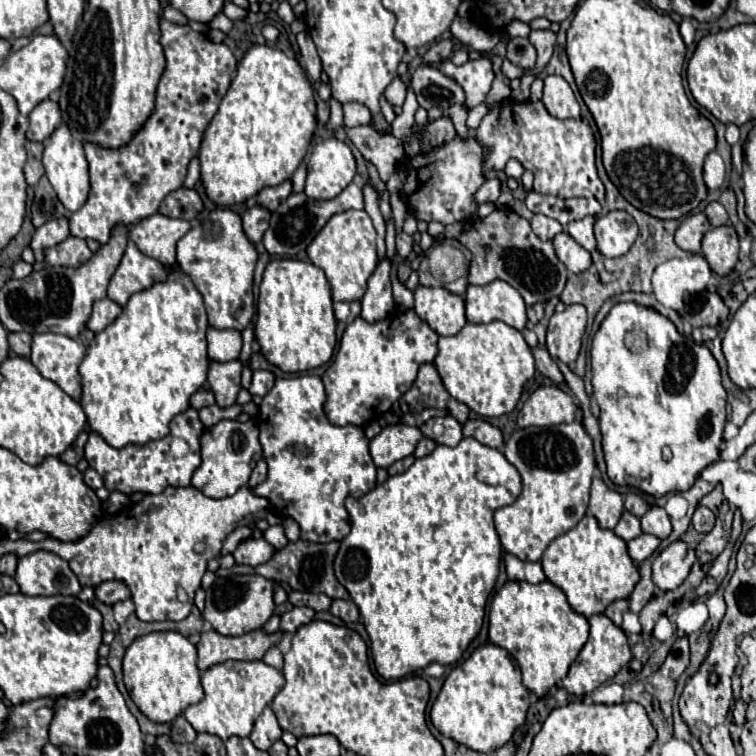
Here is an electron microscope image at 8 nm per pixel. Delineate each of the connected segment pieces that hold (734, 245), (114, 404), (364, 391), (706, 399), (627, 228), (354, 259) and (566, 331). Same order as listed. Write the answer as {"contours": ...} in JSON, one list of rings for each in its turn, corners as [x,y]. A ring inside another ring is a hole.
{"contours":[[[[717,226],[703,236],[703,256],[711,270],[725,276],[739,260],[739,238],[733,226]]],[[[179,264],[167,266],[167,278],[163,282],[155,282],[151,288],[141,290],[137,294],[133,294],[129,298],[129,302],[123,306],[123,312],[119,314],[119,318],[109,324],[103,332],[95,334],[95,338],[89,344],[89,352],[83,358],[83,362],[79,364],[79,374],[81,374],[81,384],[83,384],[83,396],[81,396],[81,406],[87,414],[87,422],[89,428],[95,430],[97,434],[101,434],[111,446],[115,448],[123,448],[129,444],[147,444],[151,440],[159,440],[165,438],[169,434],[169,422],[173,416],[181,414],[183,410],[189,408],[189,398],[207,382],[207,366],[209,366],[209,358],[207,358],[207,340],[205,340],[205,332],[207,332],[209,324],[207,324],[207,314],[205,314],[205,306],[203,306],[203,298],[201,294],[195,290],[191,278],[181,270]]],[[[413,310],[369,324],[361,316],[351,322],[339,342],[339,352],[323,372],[327,392],[325,414],[331,424],[363,426],[387,412],[393,402],[411,388],[423,362],[433,362],[437,354],[437,332],[431,330]]],[[[635,302],[613,306],[591,342],[591,368],[593,396],[601,408],[599,424],[607,474],[613,484],[631,486],[661,498],[669,492],[689,490],[701,470],[719,460],[723,426],[727,422],[727,392],[721,384],[717,360],[709,348],[679,334],[669,318],[655,314],[655,310],[643,310]],[[629,332],[633,332],[633,346],[627,344]]],[[[613,210],[597,216],[595,220],[595,238],[597,250],[607,258],[617,258],[629,252],[637,234],[637,224],[633,216],[623,210]]],[[[345,210],[341,214],[335,214],[311,240],[311,244],[307,246],[307,256],[315,266],[323,268],[323,272],[327,274],[333,300],[361,300],[367,288],[367,278],[377,268],[375,228],[369,214],[365,210]]],[[[571,304],[563,312],[555,312],[547,328],[549,354],[565,364],[573,364],[581,350],[585,326],[587,326],[587,310],[583,304]]]]}

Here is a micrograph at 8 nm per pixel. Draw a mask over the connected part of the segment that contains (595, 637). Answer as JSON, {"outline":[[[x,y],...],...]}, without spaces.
{"outline":[[[603,614],[591,616],[589,626],[591,626],[589,640],[585,642],[577,660],[571,664],[569,674],[563,678],[563,686],[567,688],[569,694],[575,694],[575,696],[593,692],[597,686],[601,686],[603,682],[613,678],[631,660],[631,650],[629,650],[625,632],[619,626],[615,626],[607,616],[603,616]]]}

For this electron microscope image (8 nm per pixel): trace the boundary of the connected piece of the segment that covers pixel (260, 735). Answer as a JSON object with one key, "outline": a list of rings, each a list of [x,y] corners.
{"outline":[[[267,706],[267,708],[261,712],[261,716],[257,718],[255,728],[253,728],[253,732],[251,732],[249,738],[251,738],[251,742],[253,742],[259,750],[267,750],[273,742],[277,742],[277,740],[281,738],[281,734],[283,734],[283,730],[281,730],[281,726],[277,724],[277,718],[275,718],[271,706]]]}

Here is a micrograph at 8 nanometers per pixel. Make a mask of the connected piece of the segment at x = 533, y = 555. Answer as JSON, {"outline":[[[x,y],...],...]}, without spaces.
{"outline":[[[579,422],[529,426],[511,434],[503,454],[519,470],[523,492],[513,504],[495,510],[495,530],[505,552],[523,562],[537,562],[549,542],[575,528],[587,512],[595,472],[593,440]]]}

